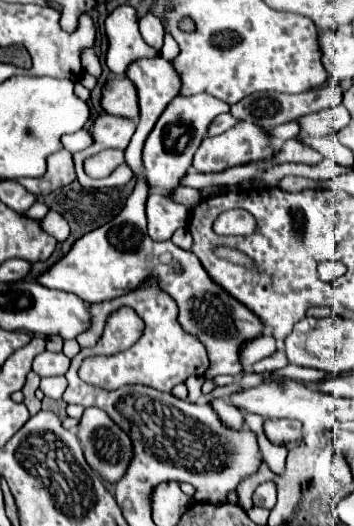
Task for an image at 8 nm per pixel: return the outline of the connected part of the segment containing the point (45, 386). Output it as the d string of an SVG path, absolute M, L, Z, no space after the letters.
M48 377L48 379L42 379L42 383L40 383L40 389L42 389L42 393L46 395L46 397L50 397L50 399L60 399L62 397L62 393L64 393L64 389L66 389L66 377Z

